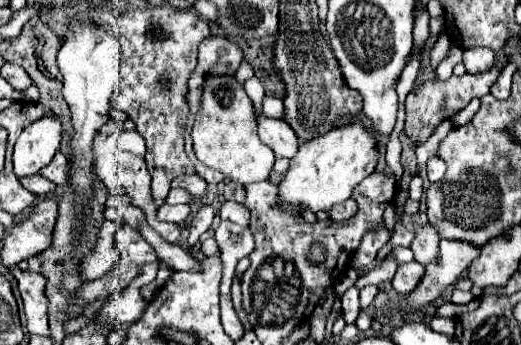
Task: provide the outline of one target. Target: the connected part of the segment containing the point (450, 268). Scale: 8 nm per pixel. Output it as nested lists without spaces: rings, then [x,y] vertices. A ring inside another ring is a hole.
[[[440,240],[440,260],[426,266],[424,280],[414,292],[410,292],[410,304],[424,306],[432,302],[446,286],[456,282],[478,254],[480,250],[472,248],[472,244],[464,244],[460,240]]]

